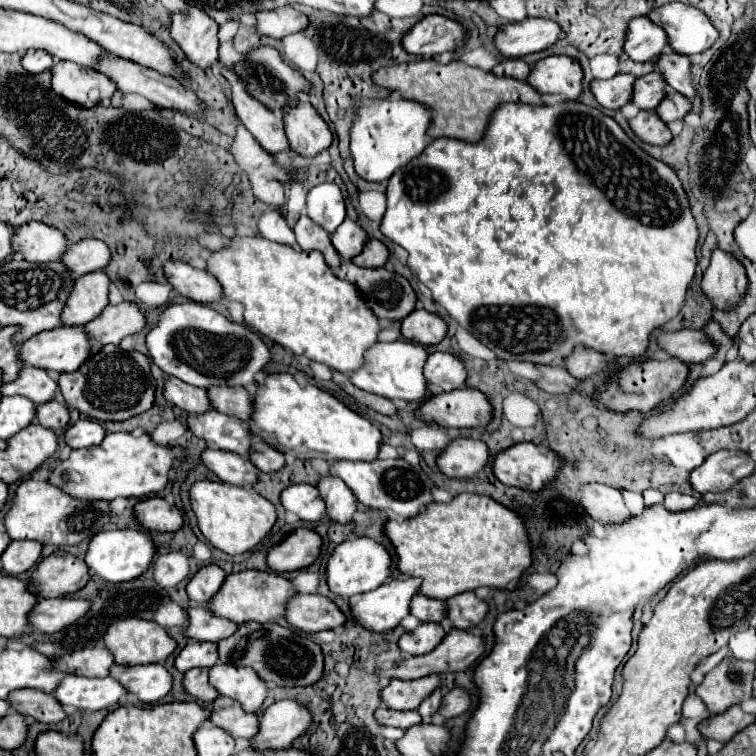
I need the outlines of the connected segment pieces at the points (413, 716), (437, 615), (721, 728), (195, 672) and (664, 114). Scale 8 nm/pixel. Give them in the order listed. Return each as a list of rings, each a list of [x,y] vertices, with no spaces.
[[[377,708],[375,718],[377,718],[379,724],[403,728],[403,730],[421,724],[421,716],[419,716],[419,712],[415,712],[415,710],[413,710],[413,712],[397,712],[397,710],[381,710],[381,708]]]
[[[415,594],[411,602],[411,614],[421,622],[441,622],[445,618],[445,602]]]
[[[733,706],[723,714],[711,716],[709,720],[701,722],[701,734],[705,738],[713,738],[719,742],[729,742],[737,732],[745,730],[749,724],[755,722],[755,714],[743,712],[741,706]]]
[[[193,668],[193,670],[185,672],[183,686],[185,686],[185,690],[187,690],[191,696],[195,696],[195,698],[199,698],[199,700],[203,700],[203,702],[207,702],[207,704],[211,704],[211,702],[217,698],[217,694],[219,694],[219,692],[209,684],[209,668]]]
[[[669,90],[665,100],[661,100],[661,104],[657,106],[657,114],[667,124],[685,118],[689,112],[691,112],[691,102],[685,96],[681,96],[679,92],[673,92],[673,90]]]

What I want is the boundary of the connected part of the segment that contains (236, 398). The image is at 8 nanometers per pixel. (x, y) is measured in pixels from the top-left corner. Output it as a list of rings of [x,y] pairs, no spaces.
[[[213,386],[207,390],[209,400],[215,410],[227,416],[235,416],[239,420],[249,422],[253,412],[253,394],[245,388],[231,388],[231,386]]]

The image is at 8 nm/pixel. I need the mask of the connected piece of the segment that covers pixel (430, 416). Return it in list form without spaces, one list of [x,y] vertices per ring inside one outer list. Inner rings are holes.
[[[461,388],[431,396],[417,414],[427,422],[437,422],[445,428],[487,428],[493,420],[493,406],[483,392]]]

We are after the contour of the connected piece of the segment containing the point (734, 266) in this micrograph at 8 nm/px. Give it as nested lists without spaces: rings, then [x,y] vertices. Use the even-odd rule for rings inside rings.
[[[715,248],[701,288],[717,308],[733,308],[747,290],[745,266],[733,254]]]

